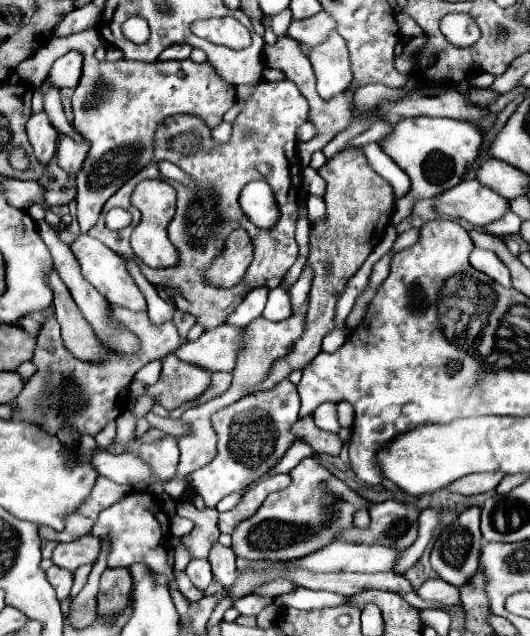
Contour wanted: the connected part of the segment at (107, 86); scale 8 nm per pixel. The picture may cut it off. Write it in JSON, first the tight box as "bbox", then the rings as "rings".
{"bbox":[16,28,236,232],"rings":[[[95,28],[70,34],[64,38],[52,38],[48,44],[22,61],[16,68],[21,80],[34,88],[48,76],[54,61],[70,50],[78,50],[84,56],[84,68],[80,84],[72,96],[76,130],[90,144],[88,156],[76,178],[78,184],[78,224],[82,232],[88,232],[100,212],[104,202],[132,176],[152,162],[154,156],[154,136],[158,126],[174,114],[192,114],[202,118],[208,128],[216,128],[222,122],[226,110],[236,104],[236,88],[220,78],[212,64],[196,64],[192,60],[182,62],[98,62],[94,49],[103,43]]]}

